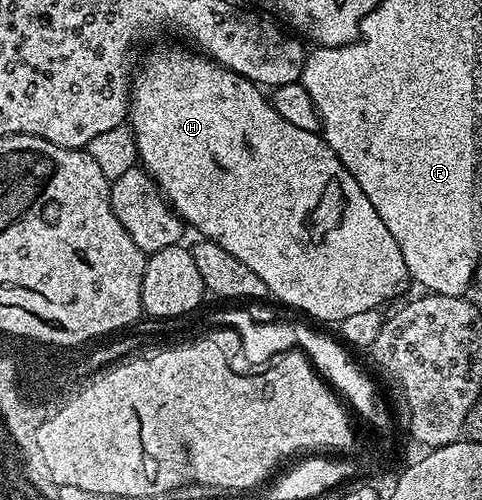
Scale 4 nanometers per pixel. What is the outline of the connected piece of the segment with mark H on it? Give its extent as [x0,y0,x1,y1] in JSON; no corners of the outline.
[127,45,410,324]

